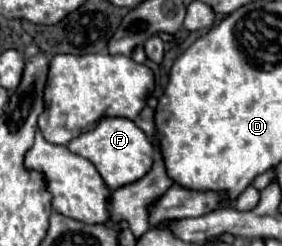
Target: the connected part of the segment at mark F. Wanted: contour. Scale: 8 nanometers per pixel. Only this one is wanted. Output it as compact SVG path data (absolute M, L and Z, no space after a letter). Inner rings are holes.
M103 118L91 132L85 132L69 142L69 150L91 160L111 190L143 178L153 164L153 144L127 118Z

